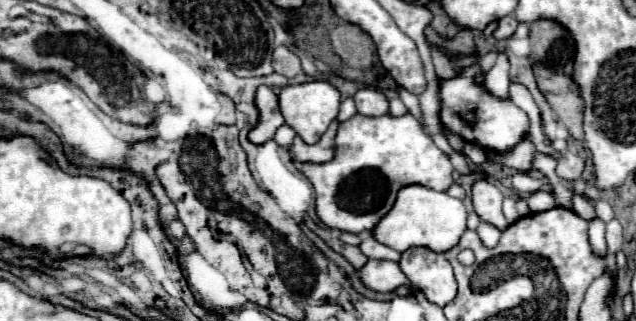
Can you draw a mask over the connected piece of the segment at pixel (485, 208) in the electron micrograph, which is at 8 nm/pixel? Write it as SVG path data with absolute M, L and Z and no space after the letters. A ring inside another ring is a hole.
M481 180L473 186L473 208L479 214L479 218L495 224L499 230L505 230L509 222L501 212L501 202L503 202L503 194L497 190L495 184Z

